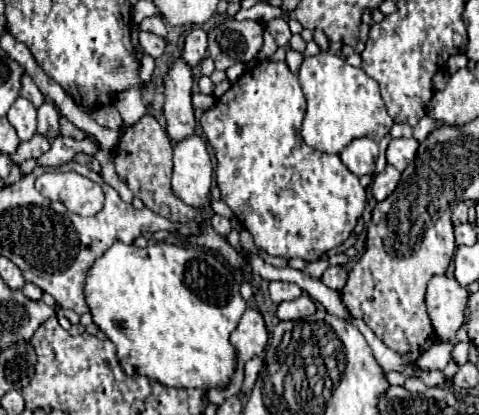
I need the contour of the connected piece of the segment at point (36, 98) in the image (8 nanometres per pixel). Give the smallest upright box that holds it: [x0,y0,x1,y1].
[20,75,46,109]

